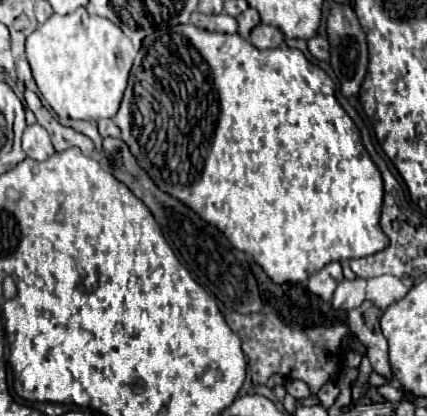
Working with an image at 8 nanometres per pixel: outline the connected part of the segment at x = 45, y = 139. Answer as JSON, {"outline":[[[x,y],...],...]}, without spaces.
{"outline":[[[38,124],[34,126],[28,126],[24,130],[24,136],[22,136],[22,150],[26,152],[28,158],[32,160],[46,160],[50,158],[56,150],[50,142],[50,136],[46,134],[46,130]]]}

